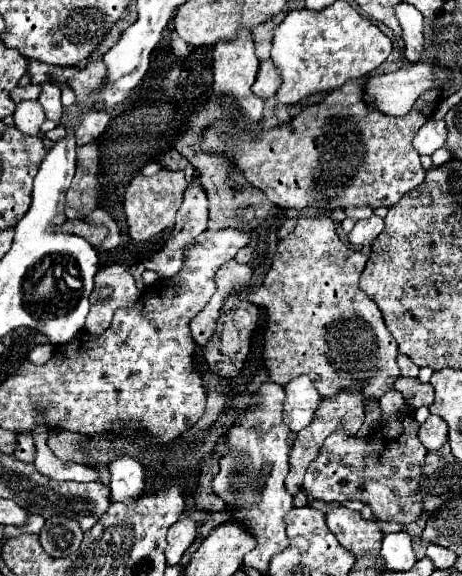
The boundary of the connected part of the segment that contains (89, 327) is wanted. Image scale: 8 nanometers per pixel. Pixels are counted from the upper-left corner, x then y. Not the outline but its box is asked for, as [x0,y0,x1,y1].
[85,265,139,337]

